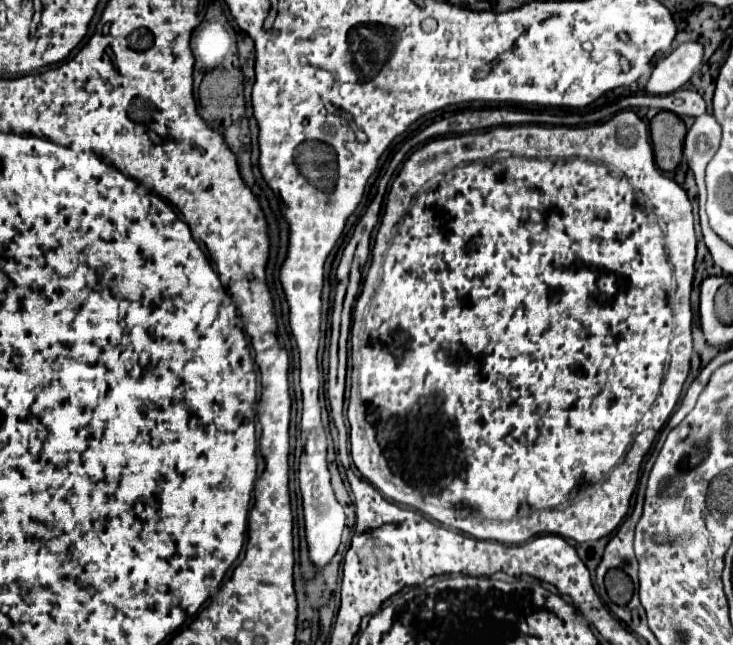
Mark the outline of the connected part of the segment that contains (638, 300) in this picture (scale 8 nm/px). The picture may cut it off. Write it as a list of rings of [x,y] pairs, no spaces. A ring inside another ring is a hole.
[[[620,111],[620,113],[616,113],[616,115],[614,115],[614,117],[612,117],[612,119],[608,119],[608,121],[606,121],[606,123],[596,123],[596,125],[588,125],[588,127],[576,127],[576,126],[575,126],[575,127],[572,127],[572,126],[570,126],[570,127],[569,127],[569,126],[567,126],[567,127],[566,127],[566,126],[555,126],[555,125],[547,125],[547,126],[546,126],[546,125],[539,125],[539,124],[536,124],[536,125],[535,125],[535,124],[530,124],[530,125],[507,125],[507,126],[504,126],[504,127],[502,127],[502,126],[498,126],[498,127],[494,127],[494,128],[491,128],[491,129],[490,129],[490,131],[486,131],[486,133],[464,133],[464,134],[460,134],[460,135],[456,135],[456,136],[448,136],[448,137],[442,137],[442,139],[436,139],[436,141],[430,141],[430,143],[426,143],[426,145],[424,145],[424,147],[420,147],[420,149],[418,149],[418,151],[414,151],[414,153],[412,153],[412,155],[410,155],[410,159],[408,159],[408,161],[406,161],[406,163],[404,163],[404,165],[402,165],[402,171],[400,171],[400,173],[398,173],[398,174],[397,174],[397,175],[396,175],[396,176],[395,176],[395,178],[394,178],[394,180],[393,180],[393,181],[392,181],[392,183],[391,183],[391,186],[390,186],[390,189],[389,189],[389,191],[388,191],[388,194],[387,194],[387,201],[389,201],[389,202],[386,202],[386,203],[385,203],[385,208],[386,208],[386,209],[384,209],[384,211],[383,211],[383,213],[382,213],[382,216],[381,216],[381,219],[380,219],[380,224],[379,224],[379,227],[378,227],[378,229],[377,229],[377,233],[376,233],[376,237],[375,237],[375,245],[374,245],[374,247],[373,247],[373,249],[372,249],[372,250],[371,250],[371,254],[372,254],[372,255],[371,255],[371,264],[370,264],[370,267],[369,267],[369,270],[368,270],[368,273],[367,273],[367,275],[366,275],[366,277],[365,277],[365,278],[364,278],[364,281],[363,281],[363,282],[362,282],[362,285],[361,285],[361,293],[360,293],[360,295],[359,295],[359,297],[358,297],[358,298],[357,298],[357,300],[356,300],[356,303],[355,303],[355,306],[354,306],[354,310],[353,310],[353,317],[352,317],[352,328],[351,328],[351,337],[350,337],[350,346],[351,346],[351,354],[350,354],[350,357],[352,357],[352,391],[350,391],[350,405],[348,405],[348,421],[350,421],[350,453],[352,453],[352,459],[354,459],[354,465],[356,465],[356,467],[358,467],[358,471],[360,471],[360,473],[362,473],[362,475],[364,475],[364,477],[366,477],[366,479],[368,479],[368,481],[370,481],[370,483],[372,483],[372,485],[374,485],[374,487],[376,487],[376,489],[378,489],[378,491],[380,491],[380,493],[382,493],[382,495],[384,495],[384,497],[386,497],[386,499],[390,499],[390,501],[394,501],[394,503],[398,503],[398,505],[406,505],[406,507],[412,507],[412,509],[418,509],[418,511],[422,511],[422,513],[424,513],[424,515],[428,515],[428,517],[432,517],[432,519],[436,519],[436,521],[440,521],[440,523],[442,523],[442,525],[446,525],[446,527],[450,527],[450,529],[458,529],[458,531],[462,531],[462,533],[468,533],[468,535],[472,535],[472,537],[476,537],[476,539],[480,539],[480,540],[488,540],[488,541],[500,541],[500,543],[502,543],[502,544],[504,544],[504,545],[519,545],[519,544],[522,544],[522,543],[524,543],[524,541],[528,541],[528,539],[532,539],[532,537],[538,537],[538,535],[544,535],[544,533],[552,533],[552,535],[562,535],[562,537],[564,537],[564,539],[574,539],[574,541],[578,541],[578,543],[586,543],[586,541],[598,541],[598,539],[602,539],[602,537],[608,537],[608,535],[610,535],[610,533],[614,533],[614,531],[616,531],[616,527],[618,527],[618,525],[620,525],[620,523],[622,523],[622,519],[624,519],[624,517],[626,517],[626,513],[628,513],[628,509],[630,509],[630,499],[632,499],[632,493],[634,493],[634,489],[636,489],[636,483],[638,483],[638,477],[640,477],[640,467],[642,467],[642,461],[644,461],[644,457],[646,457],[646,455],[647,455],[647,454],[648,454],[648,453],[649,453],[649,452],[650,452],[650,450],[651,450],[651,449],[652,449],[652,446],[653,446],[653,444],[654,444],[654,442],[655,442],[655,440],[656,440],[656,435],[658,435],[658,433],[660,433],[660,429],[662,429],[662,427],[664,427],[664,425],[666,425],[666,421],[668,421],[668,417],[670,417],[670,415],[672,415],[672,411],[674,411],[674,407],[676,407],[676,403],[678,403],[678,399],[680,399],[680,393],[682,393],[682,387],[684,387],[684,383],[686,383],[686,377],[688,377],[688,371],[690,371],[690,357],[692,357],[692,307],[690,307],[690,293],[692,293],[692,281],[694,281],[694,263],[696,263],[696,243],[698,243],[698,241],[696,241],[696,233],[694,233],[694,217],[692,217],[692,205],[690,205],[690,199],[688,199],[688,193],[686,193],[686,191],[684,191],[684,189],[682,189],[682,187],[680,187],[680,185],[678,185],[678,183],[676,183],[676,181],[672,181],[672,179],[668,179],[668,177],[666,177],[666,175],[664,175],[664,173],[662,173],[662,171],[660,171],[660,169],[658,169],[658,167],[656,167],[656,163],[654,163],[654,151],[652,151],[652,143],[650,143],[650,135],[648,135],[648,127],[646,127],[646,123],[644,123],[644,121],[642,121],[642,119],[640,119],[640,117],[638,117],[638,115],[636,115],[636,113],[634,113],[634,111]],[[446,161],[450,161],[450,163],[452,163],[452,171],[448,171],[448,173],[446,173],[446,175],[442,175],[442,179],[440,179],[440,181],[438,181],[438,183],[436,183],[436,185],[428,185],[428,181],[432,181],[432,177],[430,177],[430,169],[432,169],[432,167],[434,167],[434,165],[438,165],[438,163],[446,163]]]

